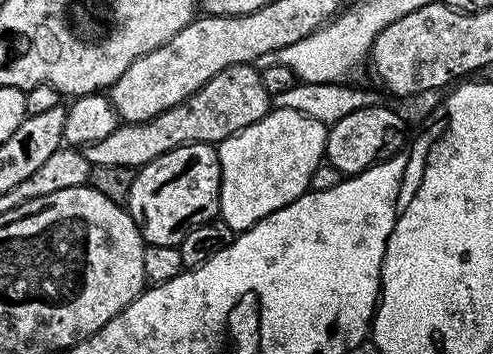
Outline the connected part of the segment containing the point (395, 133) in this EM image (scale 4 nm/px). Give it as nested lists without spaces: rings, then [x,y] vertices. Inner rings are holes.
[[[385,105],[355,109],[326,130],[324,162],[335,165],[342,176],[348,177],[363,173],[368,167],[402,154],[406,147],[405,119],[399,112],[392,111]]]

